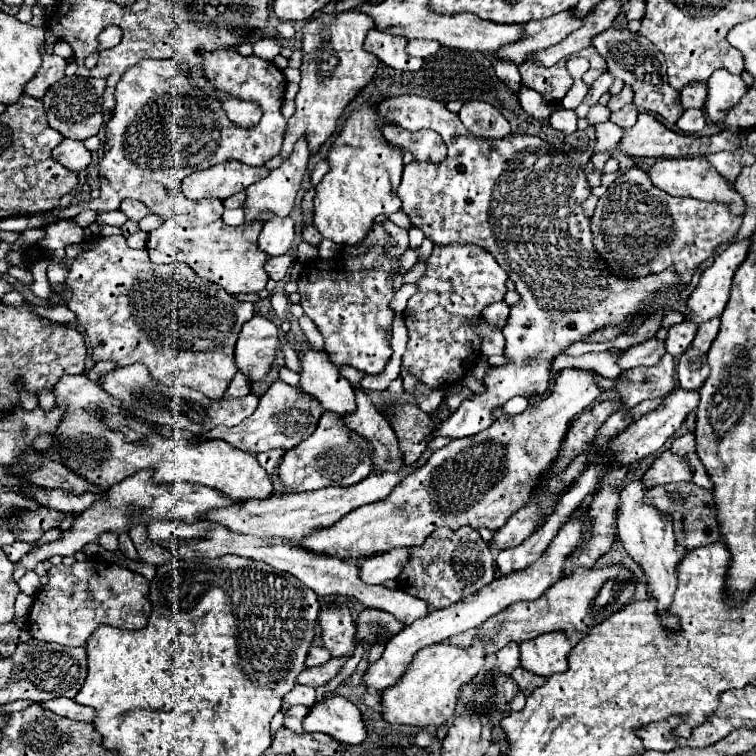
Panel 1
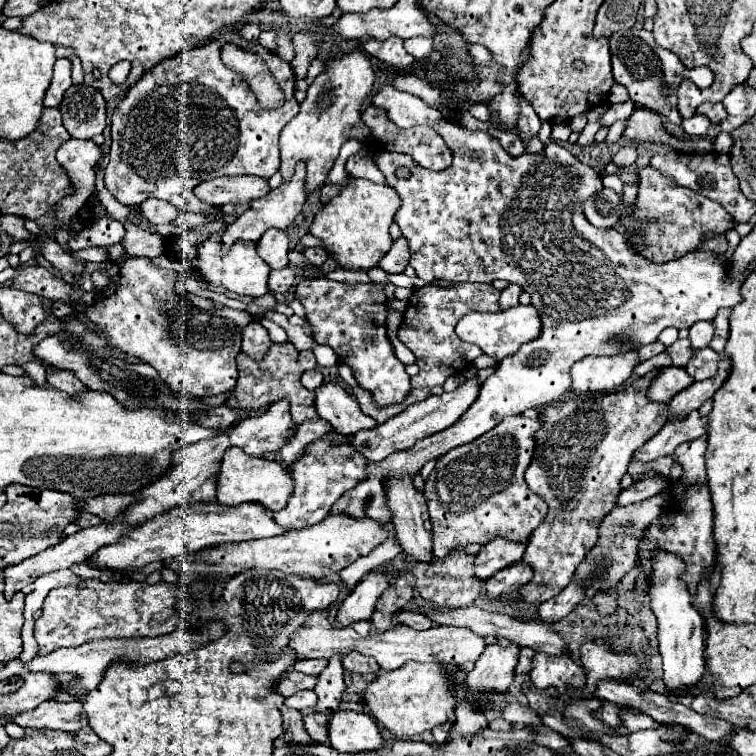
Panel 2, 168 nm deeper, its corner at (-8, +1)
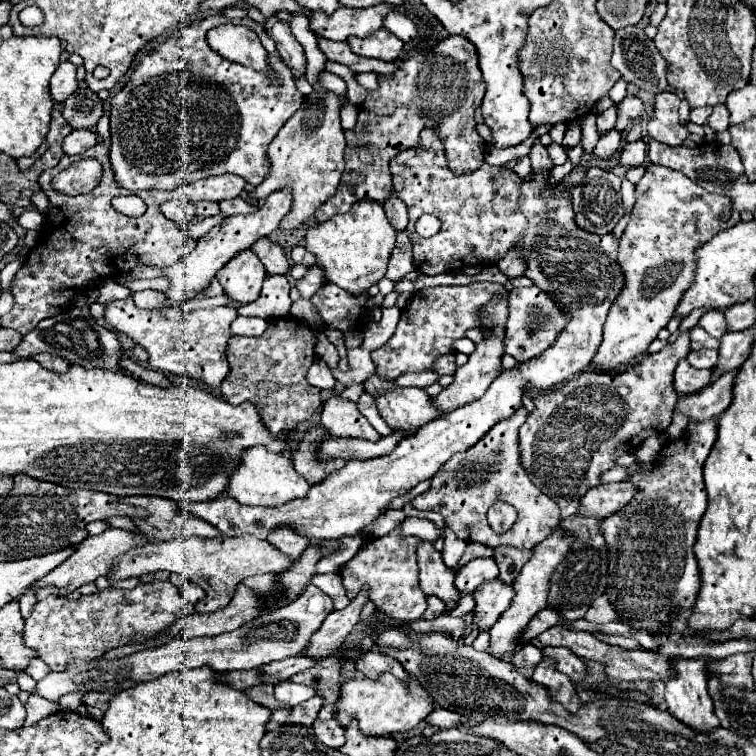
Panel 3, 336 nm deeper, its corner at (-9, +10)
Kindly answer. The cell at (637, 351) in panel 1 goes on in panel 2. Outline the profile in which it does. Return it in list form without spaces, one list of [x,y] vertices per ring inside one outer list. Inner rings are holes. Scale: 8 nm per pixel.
[[[676,339],[670,347],[666,347],[666,353],[670,355],[672,359],[672,365],[676,367],[684,367],[688,363],[688,359],[692,357],[692,349],[688,345],[688,339]]]

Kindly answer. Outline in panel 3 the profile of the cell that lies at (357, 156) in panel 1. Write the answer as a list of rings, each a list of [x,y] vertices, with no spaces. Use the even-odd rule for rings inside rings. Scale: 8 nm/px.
[[[357,202],[347,214],[337,214],[331,220],[309,228],[305,248],[315,254],[317,266],[323,270],[323,280],[337,284],[349,294],[365,294],[377,284],[385,272],[395,246],[395,230],[385,218],[385,210],[377,202]]]

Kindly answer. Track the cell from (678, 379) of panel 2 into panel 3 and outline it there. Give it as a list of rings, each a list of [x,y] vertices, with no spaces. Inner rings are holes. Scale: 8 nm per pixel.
[[[681,360],[675,372],[675,390],[679,394],[695,394],[711,384],[711,370],[697,370],[687,360]]]

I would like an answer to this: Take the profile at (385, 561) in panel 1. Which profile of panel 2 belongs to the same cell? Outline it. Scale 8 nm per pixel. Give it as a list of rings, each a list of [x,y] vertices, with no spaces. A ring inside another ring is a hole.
[[[370,571],[368,575],[364,575],[362,581],[348,593],[348,597],[342,601],[338,609],[340,627],[348,627],[350,623],[360,619],[370,619],[374,613],[374,605],[386,587],[388,579],[384,577],[384,573]]]

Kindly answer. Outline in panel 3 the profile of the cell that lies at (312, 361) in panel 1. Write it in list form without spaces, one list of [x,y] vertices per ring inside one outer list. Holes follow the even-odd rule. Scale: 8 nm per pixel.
[[[333,396],[323,406],[321,426],[327,430],[331,438],[365,438],[371,442],[379,442],[381,436],[367,422],[367,418],[357,410],[357,404]]]

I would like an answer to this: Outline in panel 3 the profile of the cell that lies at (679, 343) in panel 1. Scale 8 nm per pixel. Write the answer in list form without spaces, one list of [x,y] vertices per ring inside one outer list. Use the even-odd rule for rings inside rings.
[[[711,310],[707,312],[701,320],[699,320],[699,326],[705,328],[707,334],[711,334],[713,338],[721,338],[725,332],[727,332],[727,320],[725,320],[725,314],[721,310]]]

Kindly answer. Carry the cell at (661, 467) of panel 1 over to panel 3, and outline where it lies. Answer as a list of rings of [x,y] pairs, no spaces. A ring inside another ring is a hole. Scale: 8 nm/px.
[[[629,480],[613,482],[613,484],[599,484],[597,488],[591,488],[581,500],[579,500],[579,516],[589,516],[603,520],[609,514],[613,514],[621,504],[627,504],[631,496],[637,492]]]

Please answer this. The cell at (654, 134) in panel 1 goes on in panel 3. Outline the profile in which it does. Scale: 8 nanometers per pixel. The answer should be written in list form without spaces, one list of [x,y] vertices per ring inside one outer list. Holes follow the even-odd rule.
[[[625,96],[619,104],[617,104],[617,130],[619,132],[623,132],[623,130],[627,130],[627,126],[635,120],[635,118],[639,118],[641,116],[641,112],[643,112],[643,102],[637,98],[637,96]]]

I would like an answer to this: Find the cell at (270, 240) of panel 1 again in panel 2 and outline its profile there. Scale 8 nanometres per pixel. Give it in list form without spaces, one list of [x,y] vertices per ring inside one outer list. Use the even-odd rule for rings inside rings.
[[[268,229],[258,241],[258,255],[272,267],[282,269],[288,265],[288,231],[286,229]]]

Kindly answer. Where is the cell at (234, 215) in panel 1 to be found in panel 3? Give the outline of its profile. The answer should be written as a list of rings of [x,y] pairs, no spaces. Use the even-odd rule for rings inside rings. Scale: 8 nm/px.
[[[197,202],[195,208],[197,208],[197,216],[199,216],[199,218],[217,216],[217,214],[221,212],[221,210],[219,210],[219,204],[215,204],[215,202]]]

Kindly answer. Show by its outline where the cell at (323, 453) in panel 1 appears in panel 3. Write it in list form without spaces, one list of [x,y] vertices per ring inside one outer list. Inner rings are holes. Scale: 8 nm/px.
[[[277,528],[277,532],[269,532],[267,542],[289,558],[301,556],[303,548],[309,544],[305,536],[297,536],[297,532],[289,532],[289,528]]]

